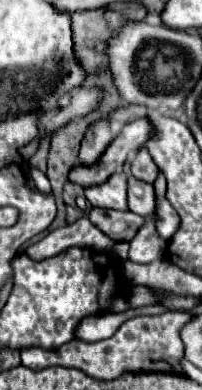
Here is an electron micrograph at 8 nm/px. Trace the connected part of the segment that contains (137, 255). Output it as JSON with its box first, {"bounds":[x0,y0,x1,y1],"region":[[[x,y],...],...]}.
{"bounds":[129,216,167,262],"region":[[[149,216],[145,226],[137,232],[137,236],[129,242],[129,260],[133,262],[153,262],[163,256],[167,242],[163,242],[155,234],[155,218]]]}

